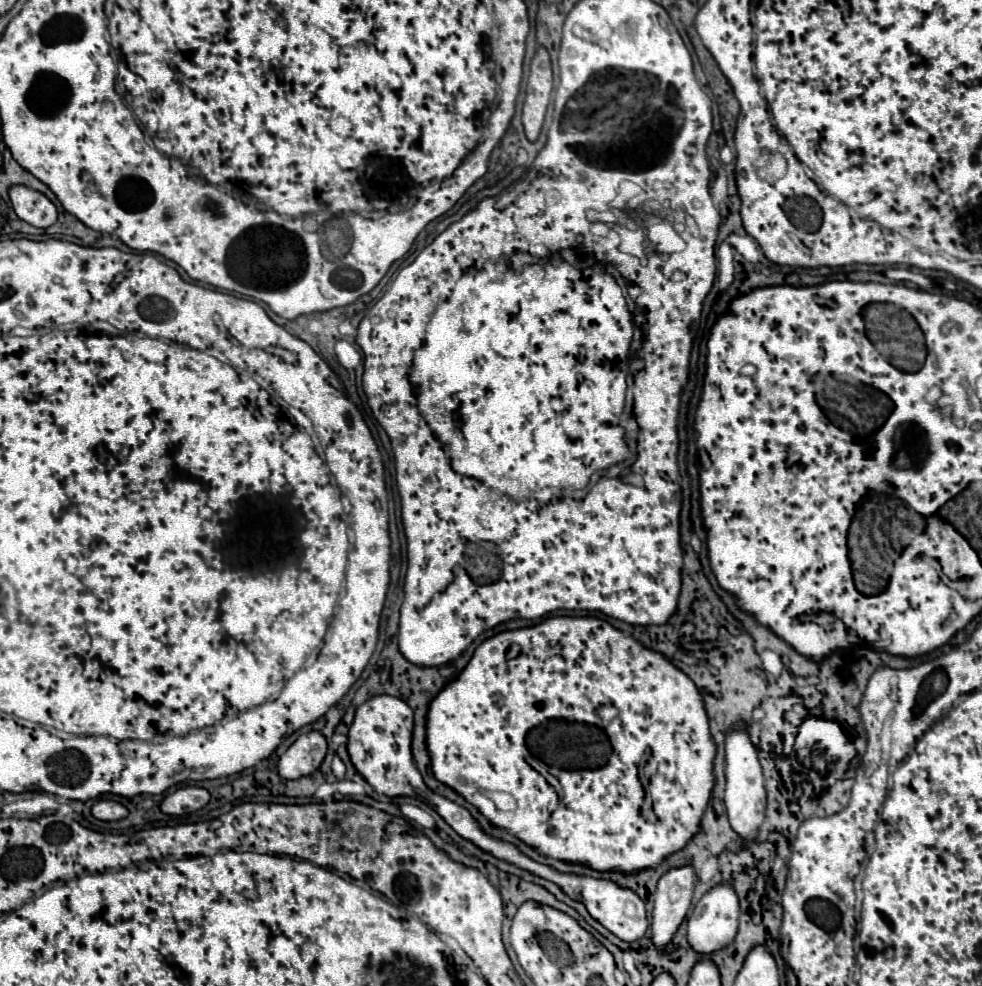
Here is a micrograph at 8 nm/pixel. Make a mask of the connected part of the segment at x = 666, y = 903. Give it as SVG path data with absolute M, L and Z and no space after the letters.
M684 866L680 870L666 872L654 894L654 910L650 924L650 938L654 946L664 952L672 942L676 930L688 914L694 890L694 868Z

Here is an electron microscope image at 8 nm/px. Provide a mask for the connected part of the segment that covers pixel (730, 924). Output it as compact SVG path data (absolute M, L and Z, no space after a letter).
M718 884L712 890L708 890L702 900L694 906L690 918L688 918L688 944L698 954L714 954L718 950L728 948L736 934L738 934L738 896L730 884Z

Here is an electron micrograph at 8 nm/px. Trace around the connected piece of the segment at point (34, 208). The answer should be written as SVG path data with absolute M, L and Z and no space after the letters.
M16 186L16 188L10 188L9 198L18 218L36 228L48 228L58 218L56 206L38 190Z

